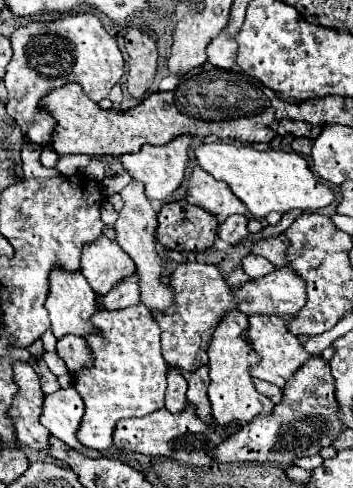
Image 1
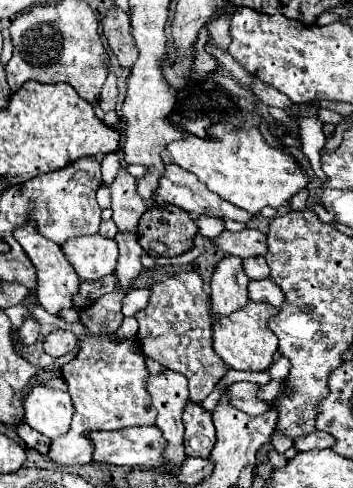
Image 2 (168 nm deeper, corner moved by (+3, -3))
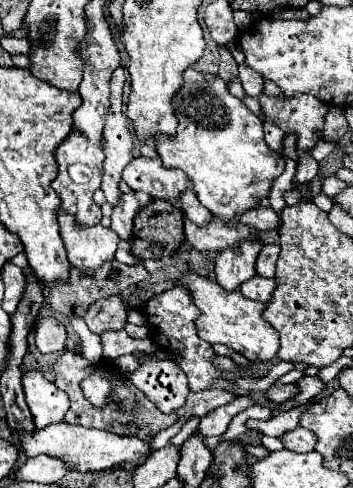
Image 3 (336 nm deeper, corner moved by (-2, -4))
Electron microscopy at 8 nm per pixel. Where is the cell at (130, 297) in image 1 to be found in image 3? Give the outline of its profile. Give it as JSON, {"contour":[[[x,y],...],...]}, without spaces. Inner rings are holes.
{"contour":[[[135,192],[121,194],[121,200],[113,206],[111,214],[111,230],[121,238],[121,240],[131,240],[131,230],[133,230],[133,218],[139,210],[139,202],[135,198]]]}

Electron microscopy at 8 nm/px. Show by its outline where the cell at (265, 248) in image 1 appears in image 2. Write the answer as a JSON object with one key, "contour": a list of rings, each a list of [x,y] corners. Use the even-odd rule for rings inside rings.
{"contour":[[[244,229],[240,233],[234,231],[224,231],[220,237],[214,239],[218,249],[224,253],[236,255],[240,259],[256,257],[256,255],[266,255],[266,235],[258,229]]]}

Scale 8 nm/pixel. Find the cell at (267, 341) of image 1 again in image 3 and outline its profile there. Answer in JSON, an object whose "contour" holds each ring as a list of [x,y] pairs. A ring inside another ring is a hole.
{"contour":[[[185,272],[181,280],[177,280],[177,286],[183,286],[189,290],[193,304],[201,310],[199,318],[195,320],[197,334],[201,340],[209,344],[225,344],[233,348],[235,352],[241,352],[251,362],[267,362],[271,360],[279,350],[279,336],[275,328],[263,320],[261,312],[265,308],[263,302],[247,300],[241,290],[227,292],[217,282],[211,282],[209,278],[203,278],[195,272]]]}

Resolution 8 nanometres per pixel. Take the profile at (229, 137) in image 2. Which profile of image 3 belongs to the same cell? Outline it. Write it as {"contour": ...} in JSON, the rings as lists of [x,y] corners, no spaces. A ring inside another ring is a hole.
{"contour":[[[207,76],[205,84],[183,84],[173,96],[173,108],[177,116],[177,132],[175,136],[157,136],[155,148],[165,168],[179,168],[193,182],[193,192],[199,202],[213,210],[219,206],[233,212],[243,214],[245,210],[257,208],[261,200],[269,196],[273,180],[283,172],[285,162],[279,154],[275,154],[263,140],[263,122],[235,96],[229,94],[227,84],[221,76]]]}

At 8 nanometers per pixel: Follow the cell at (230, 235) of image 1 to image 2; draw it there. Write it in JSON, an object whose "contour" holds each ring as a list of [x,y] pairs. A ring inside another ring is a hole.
{"contour":[[[200,215],[198,221],[196,221],[196,225],[198,225],[198,233],[200,233],[202,237],[206,237],[206,239],[214,239],[214,237],[220,235],[222,231],[226,231],[224,221],[222,221],[222,219],[216,219],[216,217]]]}

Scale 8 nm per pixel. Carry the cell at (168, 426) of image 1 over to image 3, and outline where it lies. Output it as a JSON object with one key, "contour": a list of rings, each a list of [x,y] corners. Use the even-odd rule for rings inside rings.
{"contour":[[[49,424],[43,430],[35,430],[35,432],[19,432],[19,440],[21,440],[21,450],[27,456],[39,456],[39,454],[47,454],[59,460],[65,460],[65,464],[69,464],[69,470],[79,470],[79,472],[103,472],[103,470],[111,470],[113,466],[121,464],[121,462],[131,462],[133,466],[139,466],[147,460],[149,456],[149,444],[133,438],[133,436],[119,436],[107,430],[99,430],[99,428],[85,428],[85,426],[73,426],[73,424]]]}

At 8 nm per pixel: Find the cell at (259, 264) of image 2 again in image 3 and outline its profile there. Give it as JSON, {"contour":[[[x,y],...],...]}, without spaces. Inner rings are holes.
{"contour":[[[267,244],[259,258],[257,258],[257,274],[265,276],[265,278],[273,278],[275,276],[275,262],[279,258],[279,246],[275,244]]]}

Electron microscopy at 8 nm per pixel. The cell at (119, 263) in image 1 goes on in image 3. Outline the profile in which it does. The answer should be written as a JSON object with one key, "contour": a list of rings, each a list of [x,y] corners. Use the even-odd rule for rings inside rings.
{"contour":[[[61,208],[57,212],[57,220],[71,266],[93,270],[103,262],[113,260],[119,236],[111,228],[105,228],[101,224],[79,226],[77,220]]]}

